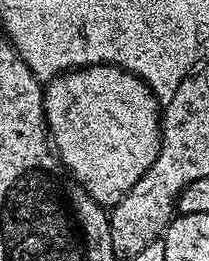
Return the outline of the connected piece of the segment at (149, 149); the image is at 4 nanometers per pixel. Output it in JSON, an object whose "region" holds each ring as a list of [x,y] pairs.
{"region":[[[117,66],[67,70],[47,83],[44,91],[44,120],[56,157],[76,183],[105,208],[116,206],[154,164],[161,117],[158,99],[147,84]]]}

